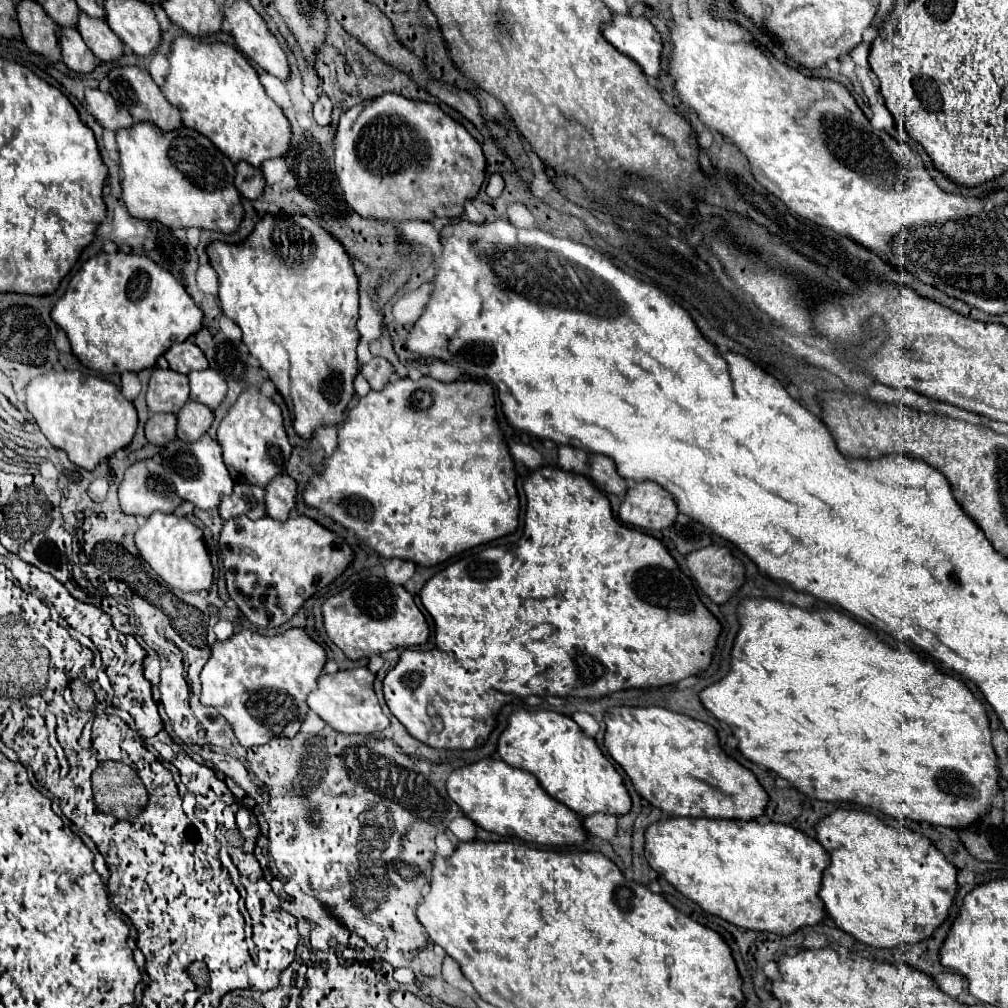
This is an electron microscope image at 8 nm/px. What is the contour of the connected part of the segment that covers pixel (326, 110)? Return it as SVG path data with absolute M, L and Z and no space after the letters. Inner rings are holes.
M321 96L313 106L313 114L319 126L329 126L331 124L331 100L327 96Z

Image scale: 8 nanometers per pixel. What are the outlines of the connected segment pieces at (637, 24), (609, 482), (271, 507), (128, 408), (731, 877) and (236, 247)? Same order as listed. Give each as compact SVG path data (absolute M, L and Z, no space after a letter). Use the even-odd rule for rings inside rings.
M615 14L613 22L603 24L603 36L621 54L633 58L647 76L659 78L663 40L647 18Z
M591 454L589 456L589 464L591 464L591 480L605 492L609 494L625 494L629 484L625 478L621 478L615 470L615 462L609 456L601 456L601 454Z
M279 474L265 490L267 490L267 514L275 520L287 520L291 510L295 508L297 482L287 474Z
M51 370L35 378L27 386L25 394L27 410L33 414L47 440L55 448L63 450L75 466L89 472L117 450L129 446L139 424L133 402L129 402L113 382L107 382L99 376Z
M665 818L647 828L645 856L675 890L735 926L789 936L825 916L817 892L829 854L817 840L787 824Z
M299 214L299 218L273 218L273 216L263 216L257 226L253 228L253 232L249 234L249 238L241 244L223 244L223 242L215 242L207 248L209 254L209 262L215 268L217 276L219 276L219 302L223 308L223 314L227 318L231 318L241 330L243 330L243 344L249 348L249 352L259 360L261 368L269 374L271 382L275 384L275 388L279 390L279 394L283 396L283 400L291 406L291 420L293 420L293 428L297 432L297 436L311 440L311 436L315 434L317 428L321 426L337 426L343 420L343 412L353 396L353 378L359 372L357 366L357 342L359 342L359 332L355 328L357 318L359 318L359 284L355 280L355 272L353 272L353 264L351 258L347 256L345 248L341 246L341 242L337 238L333 238L325 228L321 228L317 222L313 222L311 218Z

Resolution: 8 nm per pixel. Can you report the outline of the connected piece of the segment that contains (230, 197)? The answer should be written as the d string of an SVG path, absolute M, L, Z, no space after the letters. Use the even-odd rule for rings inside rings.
M139 122L127 130L119 130L117 144L121 154L121 170L125 174L123 200L133 218L155 220L167 228L195 226L201 230L215 230L223 234L237 232L245 210L241 206L241 194L233 184L235 164L221 150L217 150L211 140L185 126L171 132L161 132L151 122Z

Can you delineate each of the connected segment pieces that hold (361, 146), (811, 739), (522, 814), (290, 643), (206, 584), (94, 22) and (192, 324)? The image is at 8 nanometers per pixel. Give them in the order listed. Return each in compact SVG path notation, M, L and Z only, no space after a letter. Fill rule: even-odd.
M383 94L379 98L373 98L373 100L367 100L367 102L359 102L351 110L347 110L341 116L341 122L339 122L333 146L335 146L335 172L337 172L337 178L339 178L339 184L343 188L347 204L359 216L375 218L379 222L405 222L405 220L423 220L425 222L425 220L439 218L439 216L459 218L465 212L465 208L463 208L465 200L473 200L477 196L477 192L481 190L483 182L485 182L485 156L481 152L479 142L465 130L465 126L459 124L457 120L453 120L451 116L447 116L437 104L415 102L415 100L409 100L409 98L399 96L399 94Z
M747 598L739 606L739 624L741 628L731 652L731 672L723 680L705 688L701 692L701 702L721 722L733 728L733 734L739 740L739 750L747 760L769 768L781 778L787 778L799 792L809 798L817 798L823 802L853 802L889 814L900 821L909 818L915 822L927 822L931 826L961 830L971 826L977 818L981 818L981 814L991 810L991 800L1001 788L1001 770L997 766L997 756L991 744L991 728L985 706L961 680L939 672L931 660L921 658L907 646L893 648L885 644L873 630L835 610L807 612L771 598Z
M485 758L455 770L447 780L447 792L467 818L501 836L513 836L543 846L575 846L583 844L587 838L581 816L551 798L533 774L519 768L515 770L503 760Z
M291 628L279 636L263 636L255 630L241 630L225 642L211 646L211 658L201 672L201 702L215 708L231 726L241 746L251 748L267 744L271 738L293 738L305 720L309 706L305 702L309 688L317 686L317 678L325 666L327 654L303 628Z
M155 512L147 518L145 526L141 526L135 534L135 544L139 556L147 560L147 564L173 588L183 592L201 592L209 590L213 584L213 564L203 544L201 530L191 524L187 518L179 518L175 514Z
M81 12L79 16L79 34L91 48L91 52L101 60L101 62L113 62L119 56L123 56L123 42L115 32L109 30L105 20L91 18Z
M97 254L89 258L79 272L71 278L67 292L55 304L51 312L53 322L65 330L73 354L79 362L101 374L123 374L123 372L141 372L153 368L157 358L165 354L173 342L183 342L189 336L197 334L203 326L203 312L185 292L185 288L173 278L171 272L157 266L147 256L139 254Z

